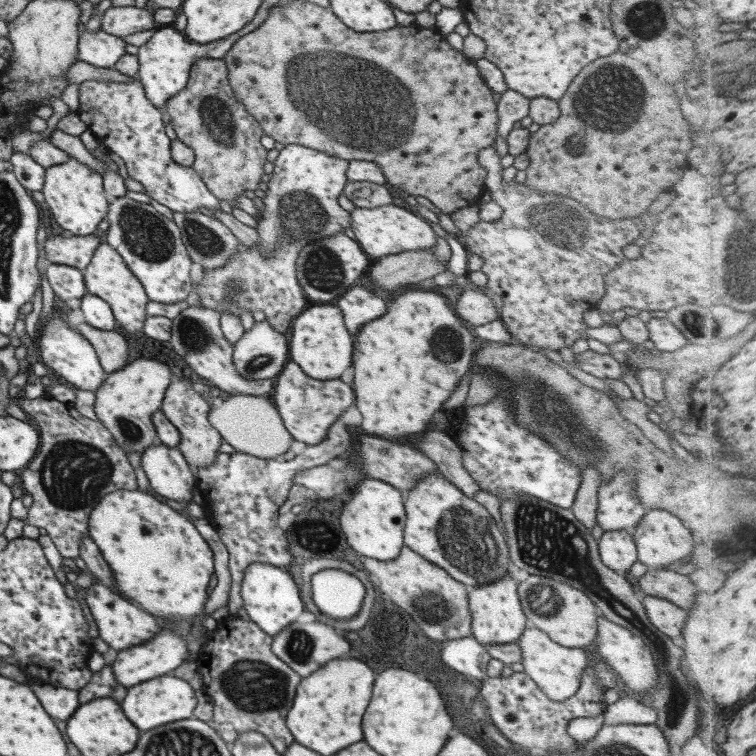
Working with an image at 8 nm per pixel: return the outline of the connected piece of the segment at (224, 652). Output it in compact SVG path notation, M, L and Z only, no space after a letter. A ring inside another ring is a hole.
M219 620L221 626L209 631L195 659L202 678L202 690L211 698L213 728L221 740L233 742L245 731L262 734L280 754L293 742L285 724L285 717L299 676L282 660L271 653L272 637L265 634L254 622Z

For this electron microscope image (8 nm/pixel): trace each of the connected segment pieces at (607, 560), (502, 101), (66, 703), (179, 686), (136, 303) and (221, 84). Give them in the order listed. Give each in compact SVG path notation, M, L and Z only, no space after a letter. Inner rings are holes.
M629 530L603 531L597 544L601 562L615 572L627 571L636 561L636 546Z
M505 89L500 94L500 98L496 102L497 135L505 139L509 131L513 129L513 122L517 122L528 115L529 101L530 99L514 90Z
M39 682L25 683L37 700L41 702L43 710L57 720L67 720L73 711L80 705L78 703L78 689L53 688L52 685L41 685Z
M171 674L156 676L155 678L144 680L137 686L126 689L126 694L121 700L120 706L125 714L125 718L139 730L149 730L173 720L183 720L191 718L191 710L195 708L194 688L180 678L175 678Z
M99 243L91 255L89 264L82 270L82 277L87 293L98 296L110 306L117 325L123 326L127 332L142 330L148 298L141 283L111 246L107 243Z
M201 57L193 61L186 85L164 106L177 140L193 151L192 172L201 177L207 190L217 200L223 199L233 208L236 196L242 195L245 190L262 187L262 166L267 152L259 143L263 130L234 96L223 58Z

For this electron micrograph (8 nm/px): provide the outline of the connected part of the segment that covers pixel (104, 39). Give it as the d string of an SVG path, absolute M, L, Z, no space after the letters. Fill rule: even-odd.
M87 32L78 34L77 61L83 61L101 68L112 67L114 62L124 55L126 43L122 38L105 32Z

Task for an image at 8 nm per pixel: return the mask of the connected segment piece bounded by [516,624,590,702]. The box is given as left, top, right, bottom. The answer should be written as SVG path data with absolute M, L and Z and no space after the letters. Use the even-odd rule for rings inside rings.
M528 624L519 639L517 646L521 650L520 663L523 672L540 688L541 692L551 700L561 702L569 698L579 686L580 674L590 666L589 656L584 649L565 648L553 642L542 630Z

